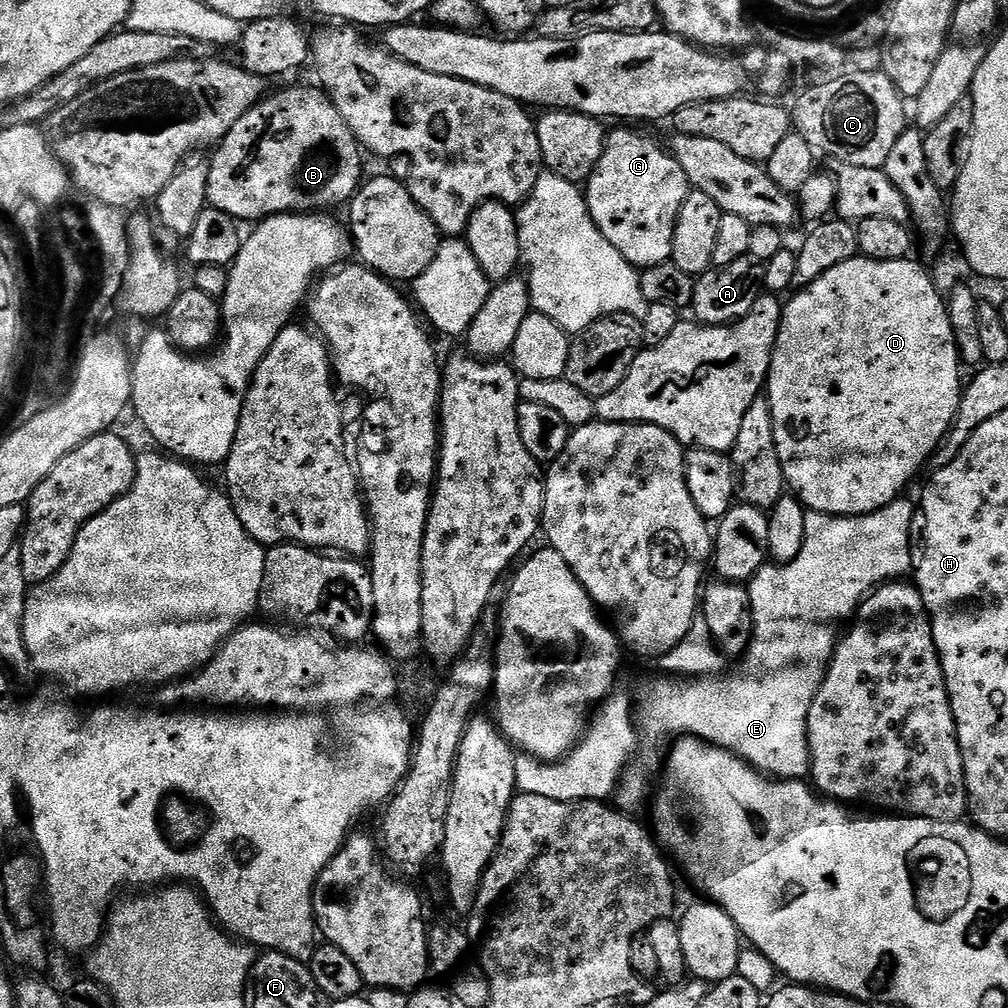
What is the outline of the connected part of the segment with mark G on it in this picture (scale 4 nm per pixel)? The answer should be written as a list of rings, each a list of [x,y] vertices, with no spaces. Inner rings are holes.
[[[609,131],[606,136],[604,146],[604,156],[598,162],[596,171],[590,174],[590,178],[586,182],[586,199],[588,201],[588,209],[593,218],[596,219],[598,230],[602,230],[602,234],[606,238],[606,242],[610,242],[614,246],[614,250],[618,250],[622,254],[622,258],[626,258],[638,270],[649,268],[650,266],[658,266],[660,263],[667,261],[670,256],[670,245],[674,242],[674,226],[676,225],[676,212],[682,210],[682,202],[686,195],[686,181],[682,166],[676,164],[676,159],[667,151],[664,152],[652,140],[644,140],[644,136],[640,132],[612,132]]]

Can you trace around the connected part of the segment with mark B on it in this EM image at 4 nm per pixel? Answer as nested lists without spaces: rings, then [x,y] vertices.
[[[316,86],[265,95],[234,122],[213,152],[216,153],[210,156],[208,165],[208,204],[230,214],[237,222],[259,222],[283,212],[332,210],[335,204],[347,205],[362,183],[361,146],[350,126],[346,126],[346,118],[338,114],[334,102]]]

